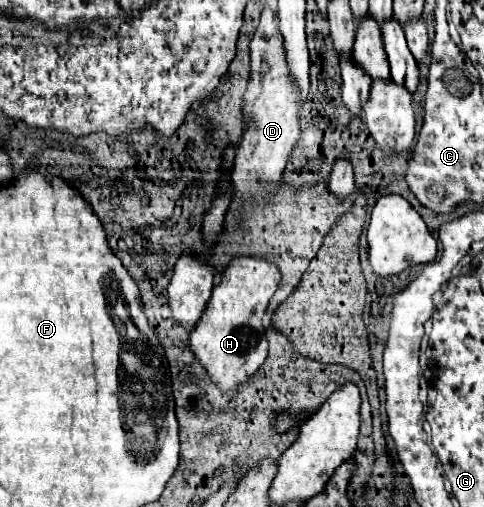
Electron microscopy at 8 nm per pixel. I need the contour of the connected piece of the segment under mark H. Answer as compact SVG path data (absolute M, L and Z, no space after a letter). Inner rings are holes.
M239 255L221 273L221 281L213 289L207 309L203 311L203 317L199 317L199 325L195 325L191 333L193 353L221 391L233 393L267 359L263 315L279 281L279 267L265 255Z

